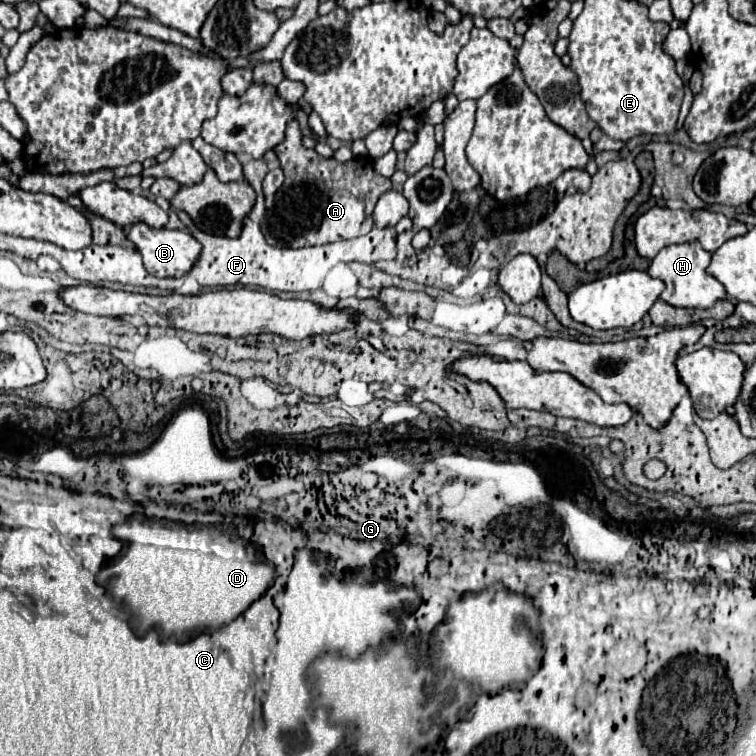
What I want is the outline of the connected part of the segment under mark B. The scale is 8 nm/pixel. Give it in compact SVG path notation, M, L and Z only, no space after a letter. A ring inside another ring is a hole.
M133 224L125 228L125 232L127 232L127 238L141 252L147 272L157 278L179 278L187 274L197 262L197 256L201 256L201 244L191 234L181 230L167 230L167 228L157 230L157 228L149 228L147 224Z

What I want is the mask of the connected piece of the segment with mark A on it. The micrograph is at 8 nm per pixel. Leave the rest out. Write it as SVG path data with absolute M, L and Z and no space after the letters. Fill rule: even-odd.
M291 120L285 140L275 148L285 172L285 184L279 188L275 204L265 218L265 240L273 246L301 248L369 233L373 228L374 207L379 196L391 190L391 180L379 176L369 158L355 158L341 164L335 158L323 158L315 150L307 150L301 138L297 120Z

